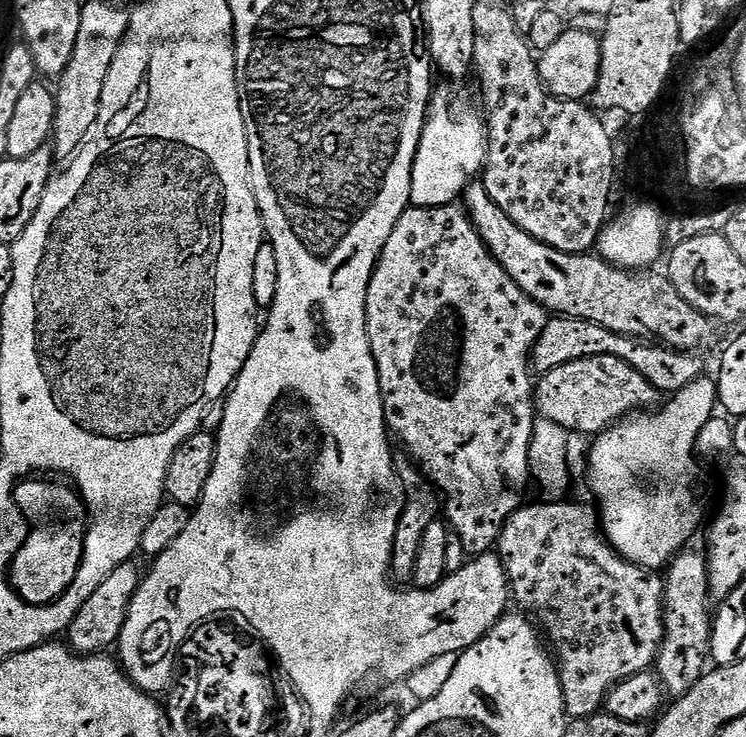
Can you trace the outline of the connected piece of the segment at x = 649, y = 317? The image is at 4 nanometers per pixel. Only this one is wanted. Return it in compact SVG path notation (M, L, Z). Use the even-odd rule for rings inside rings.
M473 179L464 187L462 207L502 270L549 313L589 320L606 326L606 330L649 340L679 352L700 350L716 332L714 321L683 300L667 275L660 273L659 276L656 270L617 268L596 254L563 252L538 242L538 238L526 234L526 230L506 218L490 194L486 194L483 179Z

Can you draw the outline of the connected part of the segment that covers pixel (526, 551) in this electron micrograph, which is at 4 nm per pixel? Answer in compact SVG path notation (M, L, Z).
M560 498L555 502L544 502L548 504L525 503L506 522L498 541L498 555L504 564L504 572L508 575L508 587L515 607L517 604L520 607L517 609L521 613L527 614L535 621L554 653L556 670L560 673L564 711L572 720L584 720L587 716L597 715L605 707L610 690L618 682L639 672L647 672L655 665L656 656L660 652L660 643L664 640L664 582L655 571L645 571L613 550L612 545L604 539L603 531L601 531L602 521L593 505L591 508L588 504L567 504L566 501L567 499Z

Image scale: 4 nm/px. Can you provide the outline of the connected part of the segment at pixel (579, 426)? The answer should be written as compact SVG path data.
M595 356L566 362L566 366L543 373L535 381L534 399L537 413L543 419L558 422L569 434L599 434L631 413L651 409L657 403L658 393L634 366L626 366L622 358Z

